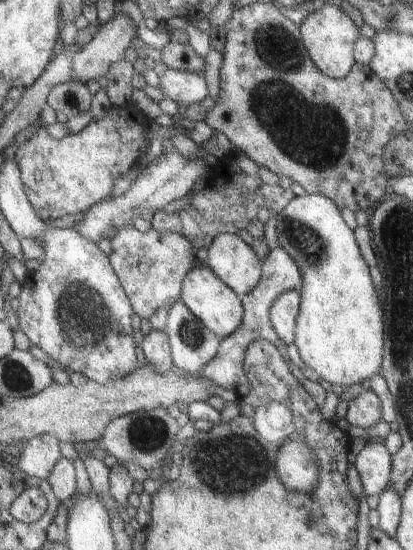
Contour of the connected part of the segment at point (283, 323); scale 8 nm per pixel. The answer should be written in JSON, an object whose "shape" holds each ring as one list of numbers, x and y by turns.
{"shape":[[301,290,285,292,271,308,271,320,283,342,293,344,298,337,298,320,302,309]]}

